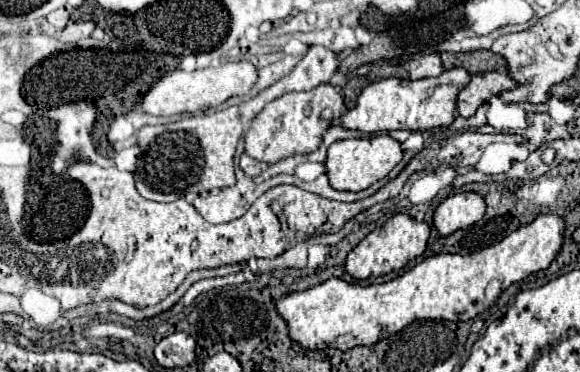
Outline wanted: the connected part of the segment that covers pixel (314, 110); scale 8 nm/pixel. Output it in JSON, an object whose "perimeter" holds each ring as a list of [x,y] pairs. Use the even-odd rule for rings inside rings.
{"perimeter":[[[320,84],[308,92],[288,92],[268,102],[250,122],[250,128],[244,134],[244,152],[266,164],[276,164],[294,154],[308,154],[320,146],[324,130],[342,116],[342,106],[342,96],[330,84]]]}

